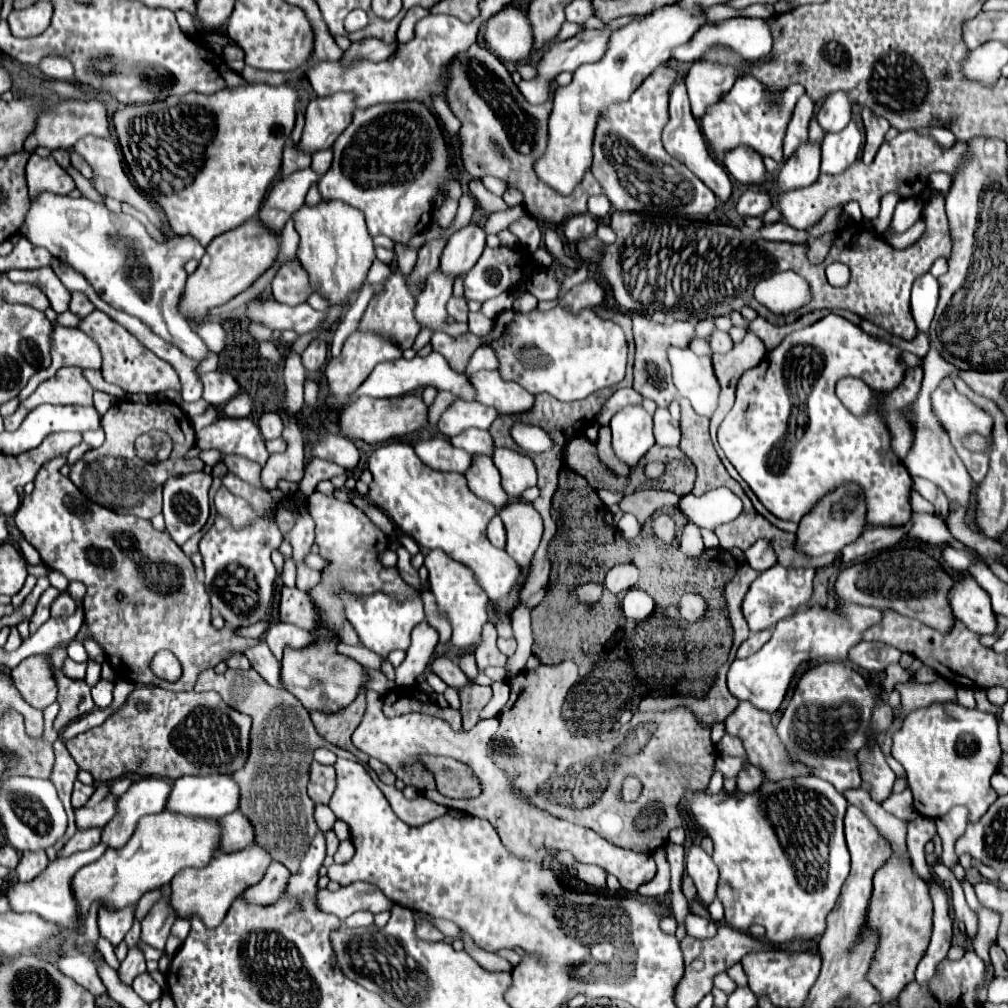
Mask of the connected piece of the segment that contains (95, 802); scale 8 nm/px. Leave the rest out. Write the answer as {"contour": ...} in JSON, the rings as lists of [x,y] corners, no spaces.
{"contour":[[[99,785],[93,797],[79,809],[75,809],[75,823],[79,829],[103,827],[111,821],[117,809],[117,797],[109,793],[107,785]]]}

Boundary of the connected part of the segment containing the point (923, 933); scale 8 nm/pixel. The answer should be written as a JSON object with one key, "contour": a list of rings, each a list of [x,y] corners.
{"contour":[[[865,787],[845,791],[845,799],[869,815],[879,835],[883,835],[891,847],[891,857],[873,875],[873,893],[869,899],[869,929],[877,931],[877,953],[873,957],[873,965],[869,967],[869,981],[873,981],[873,987],[881,993],[879,1007],[885,1007],[897,999],[907,983],[915,979],[915,969],[927,951],[933,931],[933,903],[929,899],[927,883],[917,877],[911,867],[909,851],[905,845],[907,823],[887,813],[877,801],[869,797],[869,791]]]}

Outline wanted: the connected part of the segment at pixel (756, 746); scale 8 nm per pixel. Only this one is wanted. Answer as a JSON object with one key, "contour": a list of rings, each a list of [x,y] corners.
{"contour":[[[741,703],[727,719],[725,719],[725,733],[735,735],[743,741],[743,747],[749,755],[749,763],[763,771],[763,781],[783,781],[785,777],[809,777],[809,769],[805,765],[789,765],[789,757],[785,757],[785,745],[777,737],[777,731],[771,723],[771,715],[765,711],[755,709],[749,703]]]}

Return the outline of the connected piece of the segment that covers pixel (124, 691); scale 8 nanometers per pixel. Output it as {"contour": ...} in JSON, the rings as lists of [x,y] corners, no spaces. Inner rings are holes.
{"contour":[[[119,679],[117,683],[115,683],[115,699],[113,699],[113,703],[109,705],[109,709],[119,709],[121,705],[123,705],[123,701],[127,699],[127,695],[131,693],[131,691],[135,690],[136,688],[140,687],[151,687],[150,685],[143,685],[143,684],[133,684],[129,683],[129,681],[123,681],[123,679]]]}

